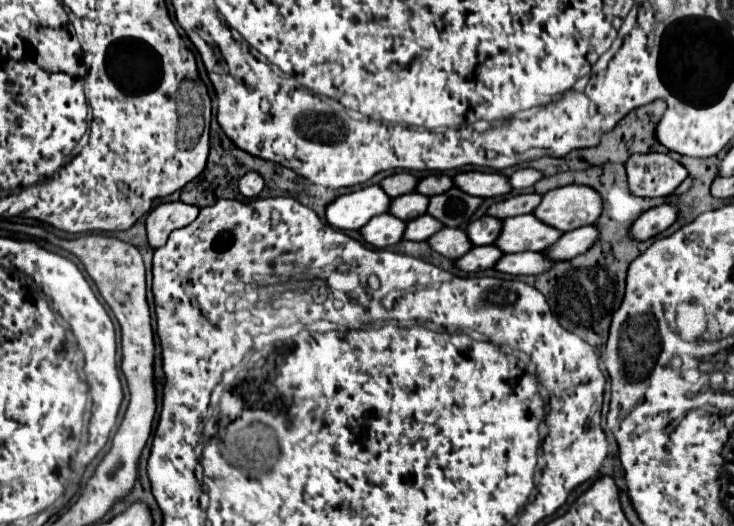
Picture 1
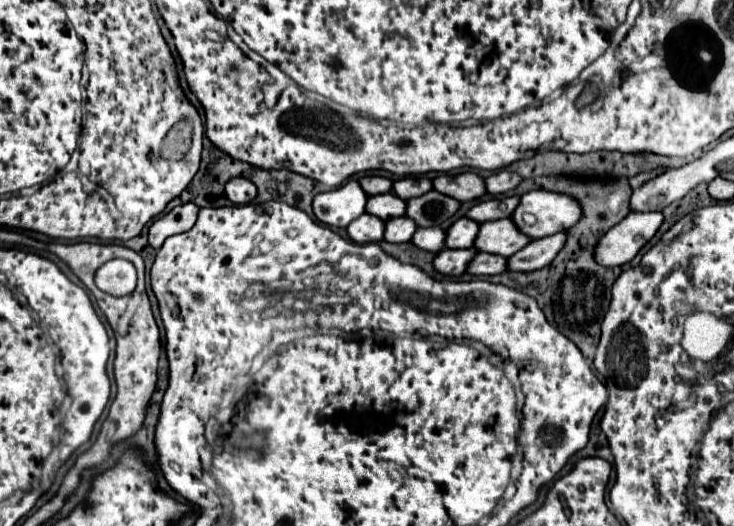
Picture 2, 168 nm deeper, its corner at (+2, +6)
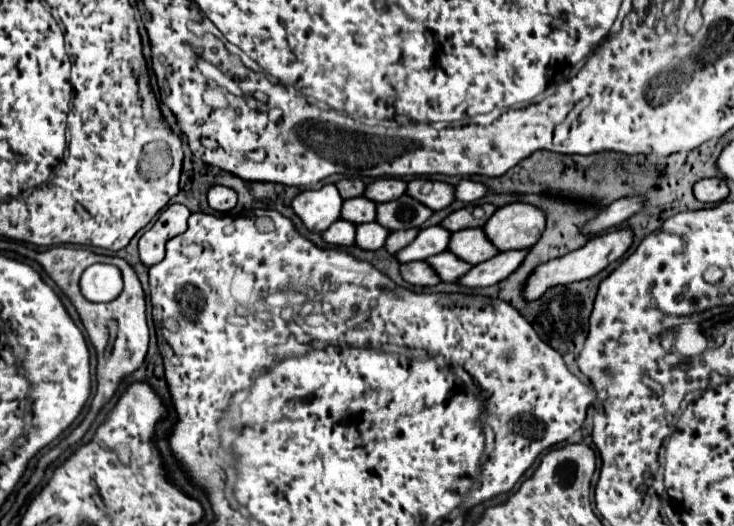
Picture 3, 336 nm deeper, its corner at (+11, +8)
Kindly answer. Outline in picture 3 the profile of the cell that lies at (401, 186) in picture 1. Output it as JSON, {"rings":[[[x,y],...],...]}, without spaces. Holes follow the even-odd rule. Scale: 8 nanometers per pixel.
{"rings":[[[340,180],[340,182],[336,182],[336,188],[338,188],[342,200],[348,200],[348,198],[362,196],[364,182],[362,180]]]}

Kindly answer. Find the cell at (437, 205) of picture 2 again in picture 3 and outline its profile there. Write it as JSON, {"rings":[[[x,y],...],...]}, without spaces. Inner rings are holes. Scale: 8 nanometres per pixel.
{"rings":[[[406,194],[398,200],[376,204],[376,222],[380,222],[384,228],[390,228],[390,232],[402,228],[420,228],[430,216],[430,208]]]}

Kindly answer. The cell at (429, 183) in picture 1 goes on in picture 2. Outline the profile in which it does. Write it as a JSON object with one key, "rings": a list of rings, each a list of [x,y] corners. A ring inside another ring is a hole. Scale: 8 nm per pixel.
{"rings":[[[407,176],[393,184],[393,192],[403,200],[417,198],[417,196],[429,192],[431,188],[433,188],[433,182],[427,176]]]}

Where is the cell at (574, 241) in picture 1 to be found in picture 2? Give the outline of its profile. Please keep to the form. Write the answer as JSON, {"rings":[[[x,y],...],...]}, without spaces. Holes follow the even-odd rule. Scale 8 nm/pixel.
{"rings":[[[567,230],[557,232],[549,238],[533,240],[529,246],[525,246],[523,250],[519,250],[509,258],[509,270],[531,272],[531,270],[549,266],[549,262],[553,262],[553,258],[565,246],[565,236],[567,236]]]}

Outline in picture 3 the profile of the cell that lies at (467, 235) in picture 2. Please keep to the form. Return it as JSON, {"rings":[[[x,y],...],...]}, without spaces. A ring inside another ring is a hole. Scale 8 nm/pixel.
{"rings":[[[442,226],[422,228],[418,236],[414,238],[414,242],[396,254],[396,260],[400,264],[414,262],[414,260],[426,260],[434,254],[444,252],[448,248],[448,240],[450,240],[450,232],[444,230]]]}

